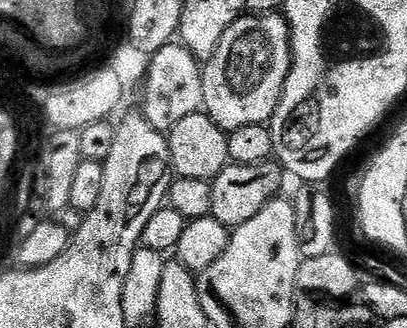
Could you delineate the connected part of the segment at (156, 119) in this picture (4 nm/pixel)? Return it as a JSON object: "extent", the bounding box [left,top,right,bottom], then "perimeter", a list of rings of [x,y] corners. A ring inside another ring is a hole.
{"extent":[141,41,203,132],"perimeter":[[[178,41],[167,43],[150,56],[147,67],[147,92],[143,95],[141,114],[161,132],[169,132],[177,121],[200,114],[203,107],[203,69],[201,60]]]}

